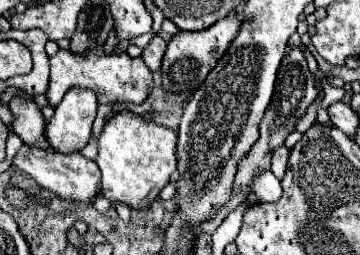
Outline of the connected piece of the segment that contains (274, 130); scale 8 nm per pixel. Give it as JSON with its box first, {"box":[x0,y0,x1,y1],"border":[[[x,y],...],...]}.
{"box":[233,47,315,193],"border":[[[291,47],[291,51],[283,57],[281,61],[281,67],[279,67],[279,73],[277,73],[277,83],[275,83],[275,97],[271,99],[271,105],[259,125],[261,129],[261,137],[259,141],[251,147],[251,153],[239,163],[239,169],[237,169],[237,177],[235,177],[235,183],[233,183],[233,193],[239,191],[241,185],[251,185],[251,179],[259,173],[263,173],[265,169],[269,169],[269,163],[271,163],[271,151],[275,147],[281,147],[285,137],[291,133],[291,129],[295,127],[297,119],[307,111],[307,105],[315,101],[315,83],[313,83],[313,77],[307,69],[307,59],[303,55],[303,51],[299,47]]]}

